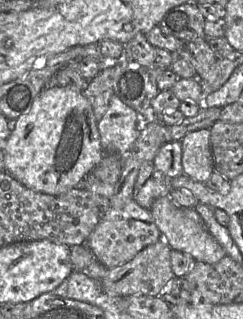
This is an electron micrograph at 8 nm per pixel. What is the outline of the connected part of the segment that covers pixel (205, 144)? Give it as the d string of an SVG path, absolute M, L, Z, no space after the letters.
M209 129L187 133L181 140L183 174L205 183L214 171Z

